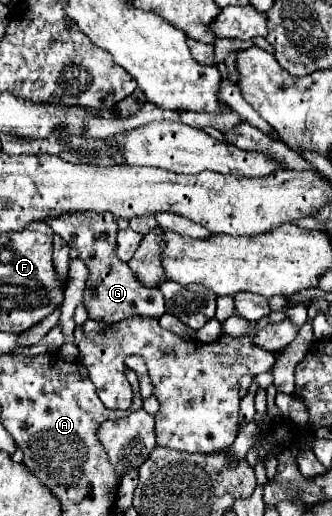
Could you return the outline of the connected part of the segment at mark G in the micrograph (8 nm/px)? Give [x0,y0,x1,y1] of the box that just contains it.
[46,213,166,323]

